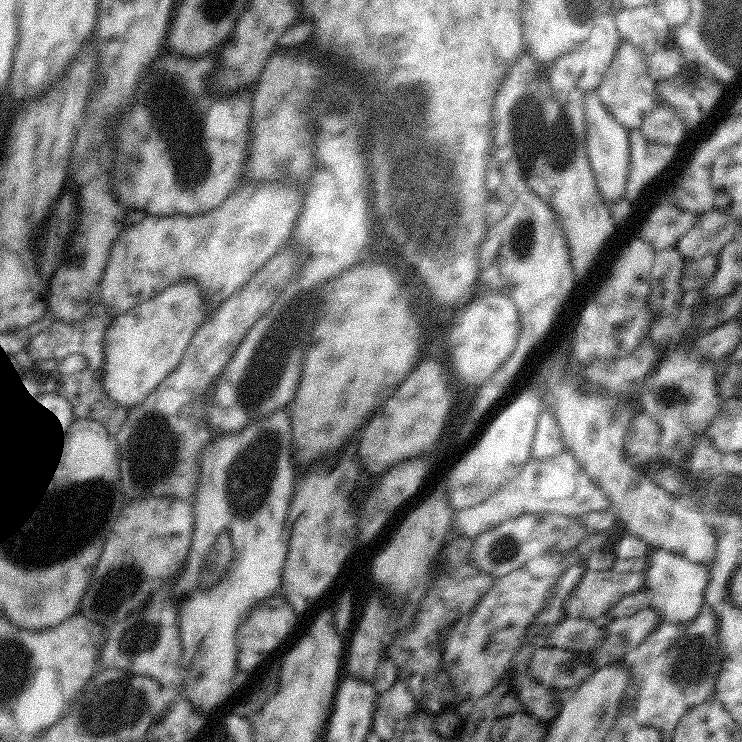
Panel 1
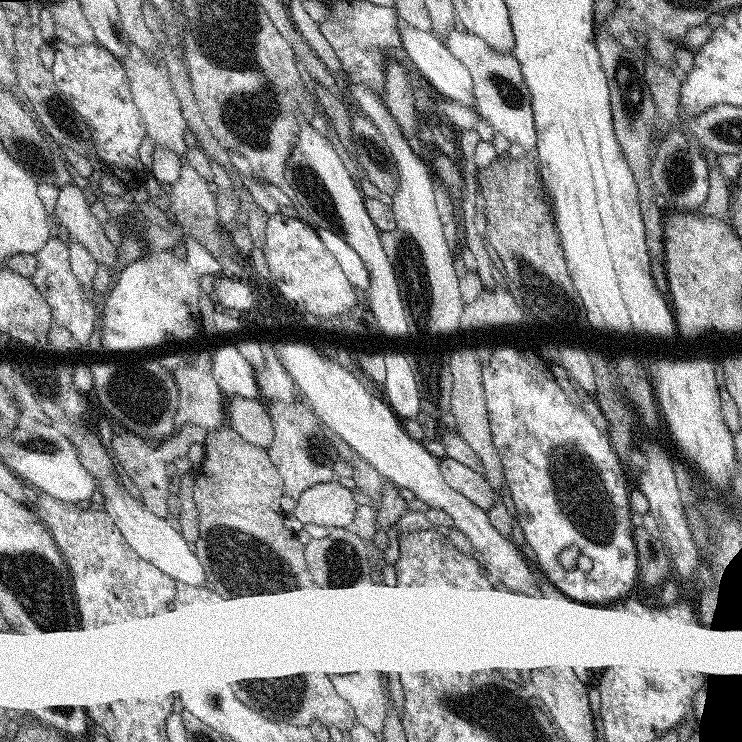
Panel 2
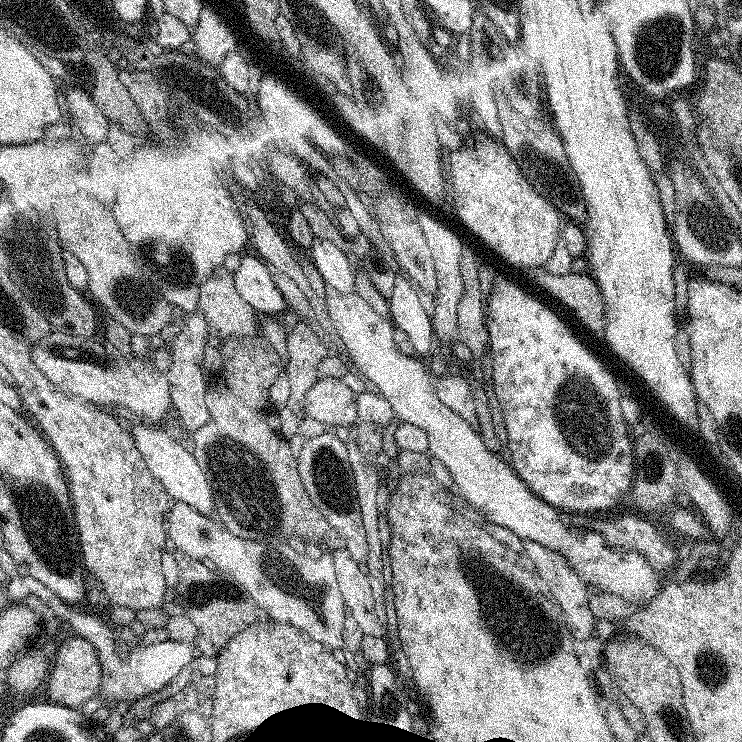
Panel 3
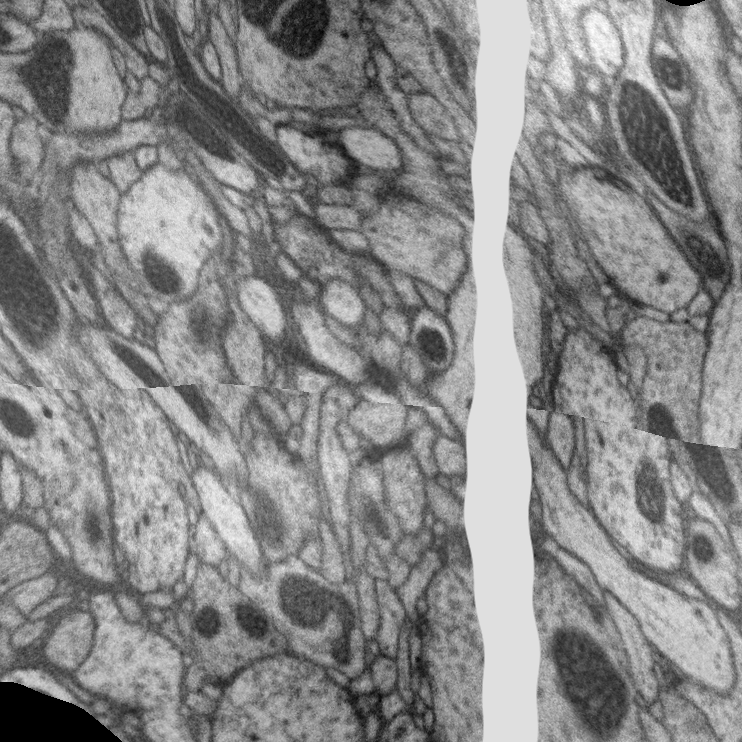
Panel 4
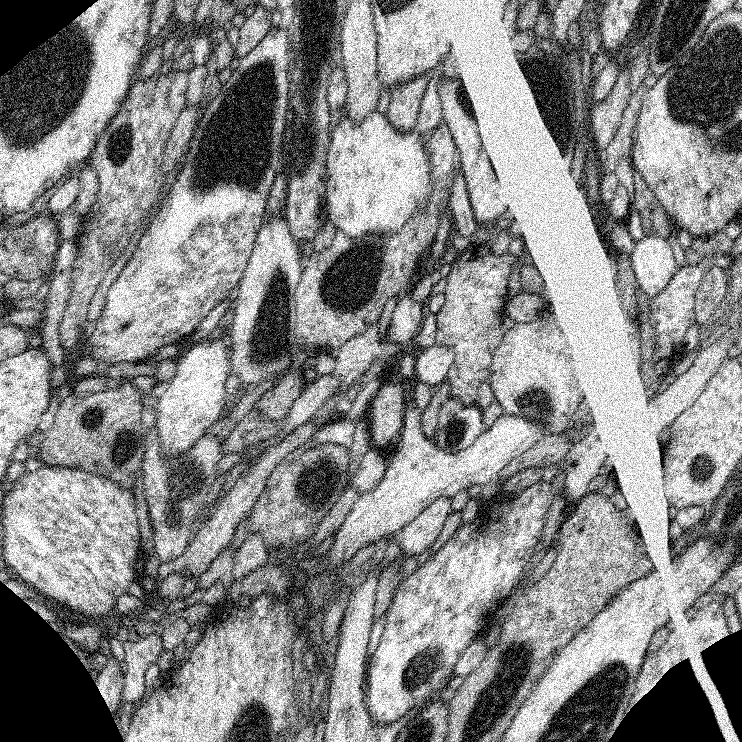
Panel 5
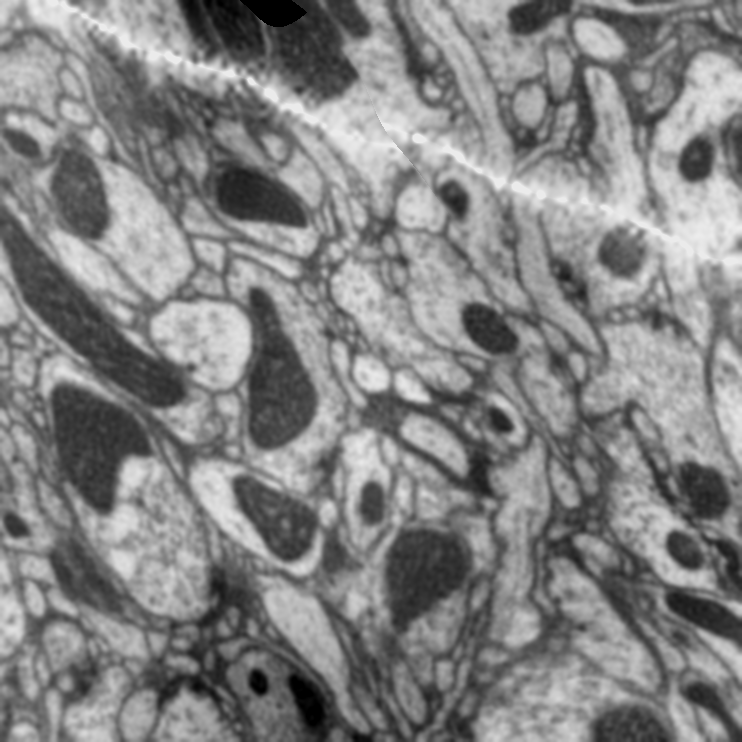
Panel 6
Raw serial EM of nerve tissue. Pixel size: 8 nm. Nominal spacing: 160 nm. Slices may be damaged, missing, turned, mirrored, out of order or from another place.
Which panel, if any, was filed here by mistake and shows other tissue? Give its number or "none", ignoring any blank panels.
1

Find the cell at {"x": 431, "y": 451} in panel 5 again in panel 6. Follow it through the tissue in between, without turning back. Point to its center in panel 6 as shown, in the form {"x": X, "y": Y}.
{"x": 524, "y": 485}

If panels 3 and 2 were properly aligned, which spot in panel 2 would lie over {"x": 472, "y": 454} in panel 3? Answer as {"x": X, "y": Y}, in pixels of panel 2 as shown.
{"x": 486, "y": 534}

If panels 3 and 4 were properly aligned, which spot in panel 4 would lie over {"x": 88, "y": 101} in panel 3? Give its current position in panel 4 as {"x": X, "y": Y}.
{"x": 146, "y": 95}

